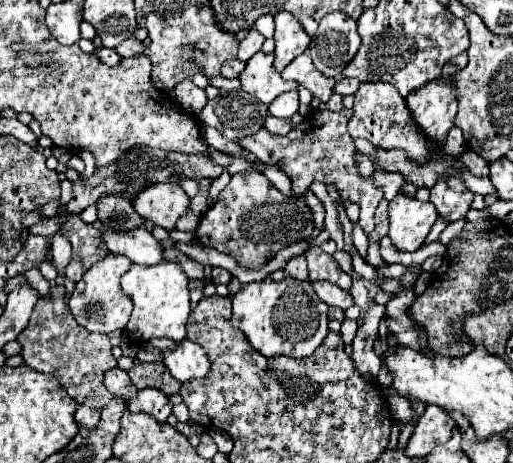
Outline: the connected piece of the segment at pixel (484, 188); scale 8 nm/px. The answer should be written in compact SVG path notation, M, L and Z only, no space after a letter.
M459 164L457 168L461 168L461 170L463 170L463 176L465 176L465 186L467 186L471 192L475 192L475 194L483 194L483 196L485 196L485 194L497 194L495 186L491 186L489 176L485 176L485 178L471 176L463 164Z

